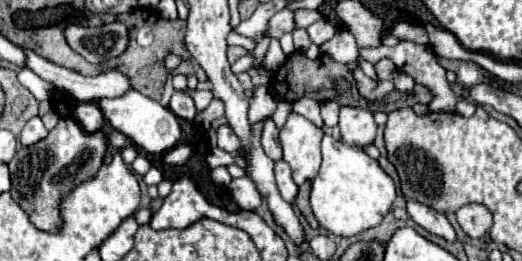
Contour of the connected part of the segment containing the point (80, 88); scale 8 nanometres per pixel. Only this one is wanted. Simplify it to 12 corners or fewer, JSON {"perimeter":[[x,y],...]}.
{"perimeter":[[27,50],[27,66],[79,102],[115,98],[131,86],[109,70],[83,76]]}

